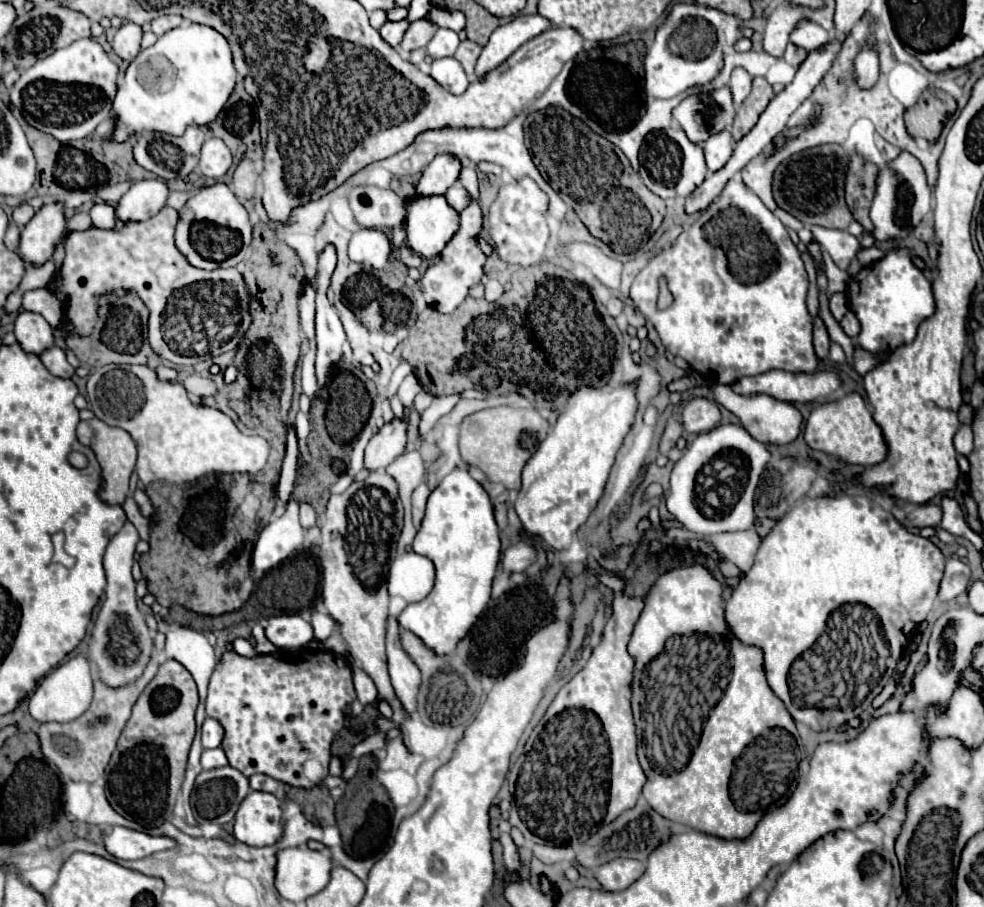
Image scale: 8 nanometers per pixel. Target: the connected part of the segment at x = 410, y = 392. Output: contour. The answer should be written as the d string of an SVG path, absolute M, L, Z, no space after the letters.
M407 375L407 377L403 379L399 391L397 391L403 407L413 407L413 399L415 399L415 395L417 395L419 391L421 391L421 385L419 385L417 377L415 377L415 375Z

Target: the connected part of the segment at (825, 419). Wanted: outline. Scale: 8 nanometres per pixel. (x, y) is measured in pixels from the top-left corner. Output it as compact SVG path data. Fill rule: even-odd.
M849 393L845 399L815 405L811 411L811 417L807 419L803 435L811 449L835 455L841 461L847 461L853 465L875 465L875 463L881 463L887 455L887 445L881 435L881 429L873 421L859 393Z

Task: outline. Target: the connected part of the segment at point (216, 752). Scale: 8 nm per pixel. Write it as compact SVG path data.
M221 747L205 749L201 755L201 765L203 765L203 769L217 769L217 767L227 765L227 757L225 757Z

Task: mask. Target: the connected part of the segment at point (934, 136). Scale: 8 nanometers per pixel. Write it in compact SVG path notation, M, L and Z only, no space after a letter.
M927 89L913 109L905 111L905 127L913 139L923 137L935 143L945 127L949 115L957 111L955 99L937 89Z

